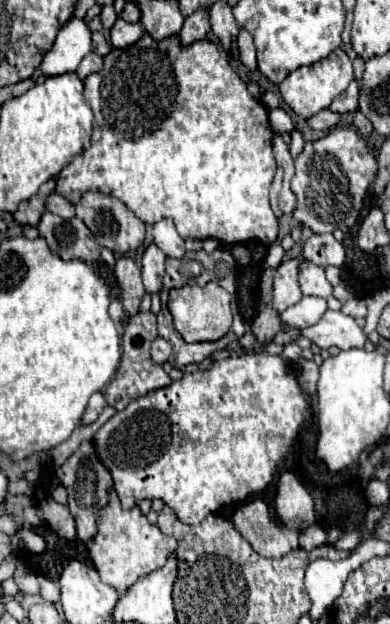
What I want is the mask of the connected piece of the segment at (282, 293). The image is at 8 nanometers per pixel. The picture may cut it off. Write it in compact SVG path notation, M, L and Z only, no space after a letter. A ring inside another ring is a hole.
M303 255L283 261L273 279L273 309L277 313L283 313L287 307L295 305L303 293L299 291L299 279L297 279L297 267L303 261Z

